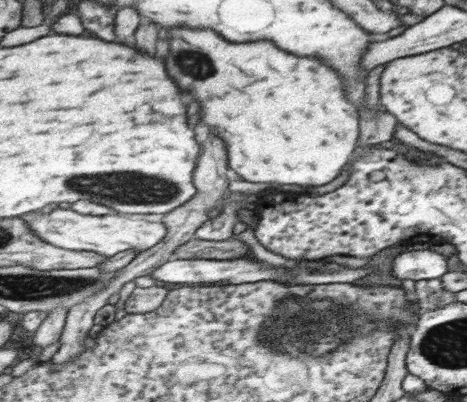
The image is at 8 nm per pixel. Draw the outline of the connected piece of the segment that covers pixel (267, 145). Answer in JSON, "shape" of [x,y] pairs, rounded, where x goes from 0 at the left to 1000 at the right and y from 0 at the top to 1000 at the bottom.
{"shape":[[[340,67],[340,77],[353,72],[362,80],[362,132],[353,142],[362,142],[362,172],[370,172],[370,192],[379,192],[379,201],[388,201],[388,211],[396,211],[396,226],[413,236],[413,246],[426,256],[430,276],[430,306],[439,306],[443,316],[452,316],[452,326],[473,341],[486,361],[488,415],[495,435],[520,450],[537,455],[572,455],[582,465],[640,465],[640,460],[683,460],[692,463],[704,450],[713,450],[726,425],[734,420],[734,410],[743,410],[756,391],[756,376],[764,366],[769,341],[769,286],[764,286],[762,261],[747,246],[745,231],[739,231],[741,206],[728,182],[717,182],[719,172],[707,162],[696,162],[692,152],[679,152],[679,142],[636,142],[623,132],[610,132],[602,122],[593,122],[593,112],[585,112],[580,102],[550,102],[550,107],[495,107],[482,102],[473,87],[465,87],[452,72],[405,72],[405,67],[388,67],[388,72],[366,72]]]}

